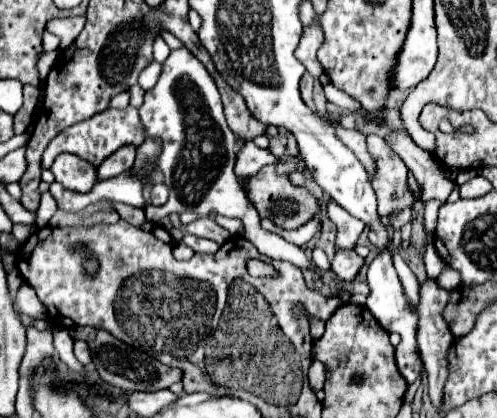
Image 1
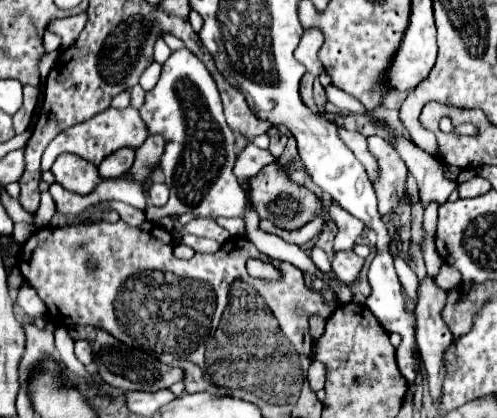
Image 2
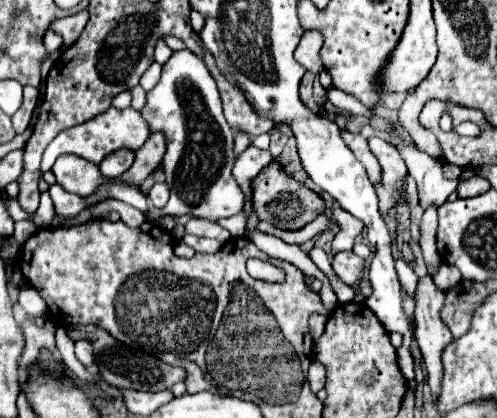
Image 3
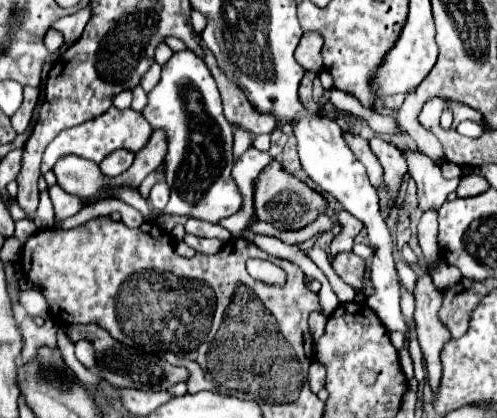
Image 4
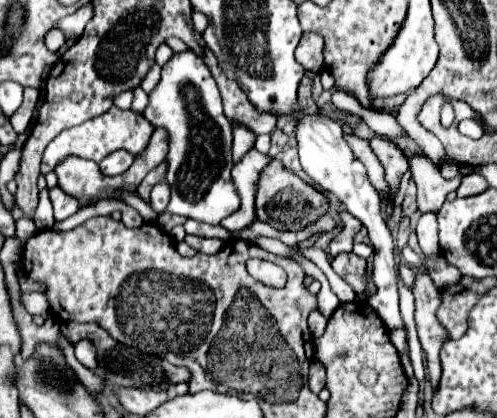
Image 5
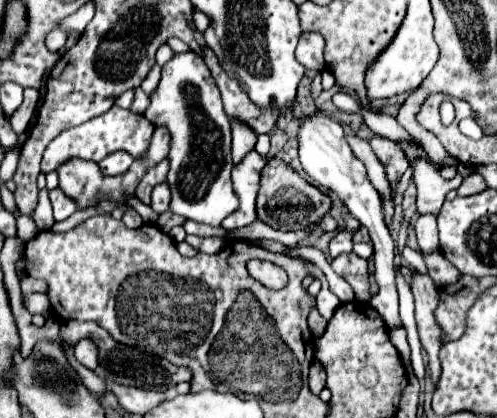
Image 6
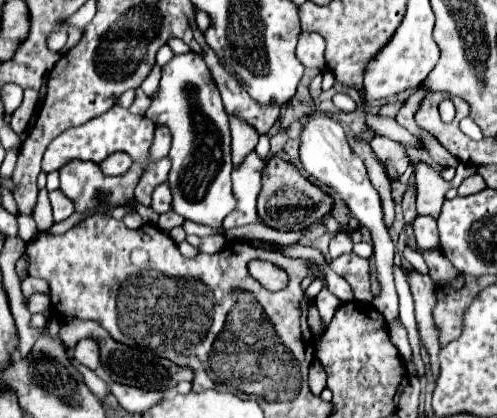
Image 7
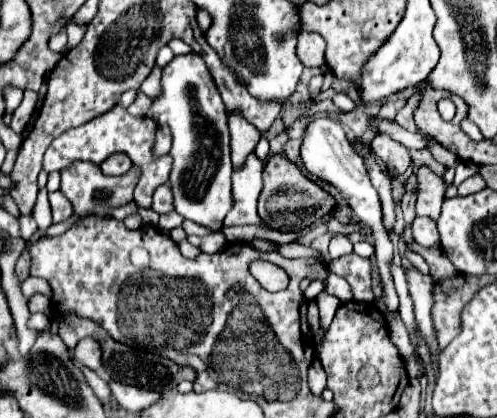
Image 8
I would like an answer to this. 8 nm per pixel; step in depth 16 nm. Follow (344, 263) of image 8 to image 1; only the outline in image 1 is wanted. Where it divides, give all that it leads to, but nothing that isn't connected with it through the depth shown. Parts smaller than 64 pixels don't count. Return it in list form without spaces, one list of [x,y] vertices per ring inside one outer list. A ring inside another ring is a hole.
[[[338,250],[332,260],[332,270],[336,272],[336,276],[340,280],[346,282],[358,274],[362,264],[364,264],[364,260],[354,250]]]

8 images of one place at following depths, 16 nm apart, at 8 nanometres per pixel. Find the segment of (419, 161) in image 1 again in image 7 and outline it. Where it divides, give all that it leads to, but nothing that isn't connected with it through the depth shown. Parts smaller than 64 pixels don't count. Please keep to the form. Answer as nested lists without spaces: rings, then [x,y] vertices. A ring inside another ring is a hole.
[[[414,162],[414,178],[416,178],[416,188],[418,188],[418,200],[416,200],[416,210],[418,214],[430,214],[438,216],[444,196],[450,188],[458,188],[464,178],[472,176],[476,172],[476,166],[472,164],[458,164],[456,178],[446,182],[430,164],[426,162]]]

